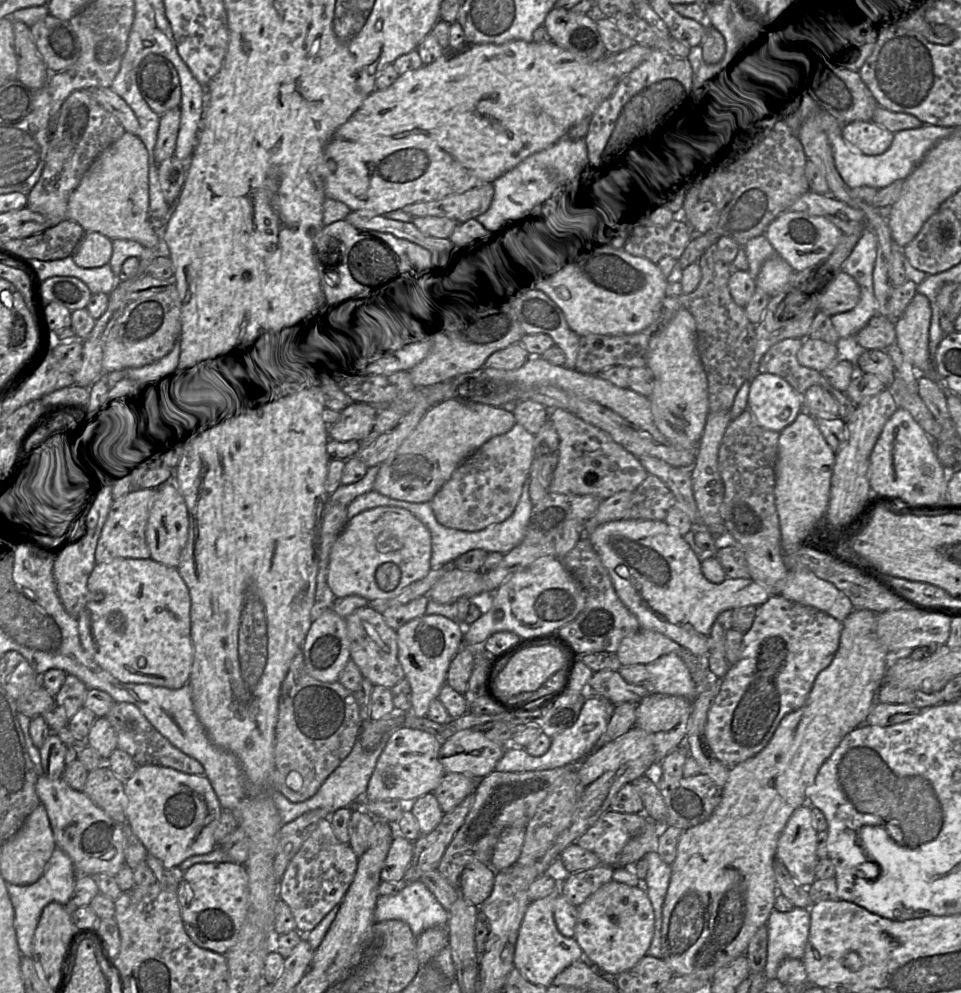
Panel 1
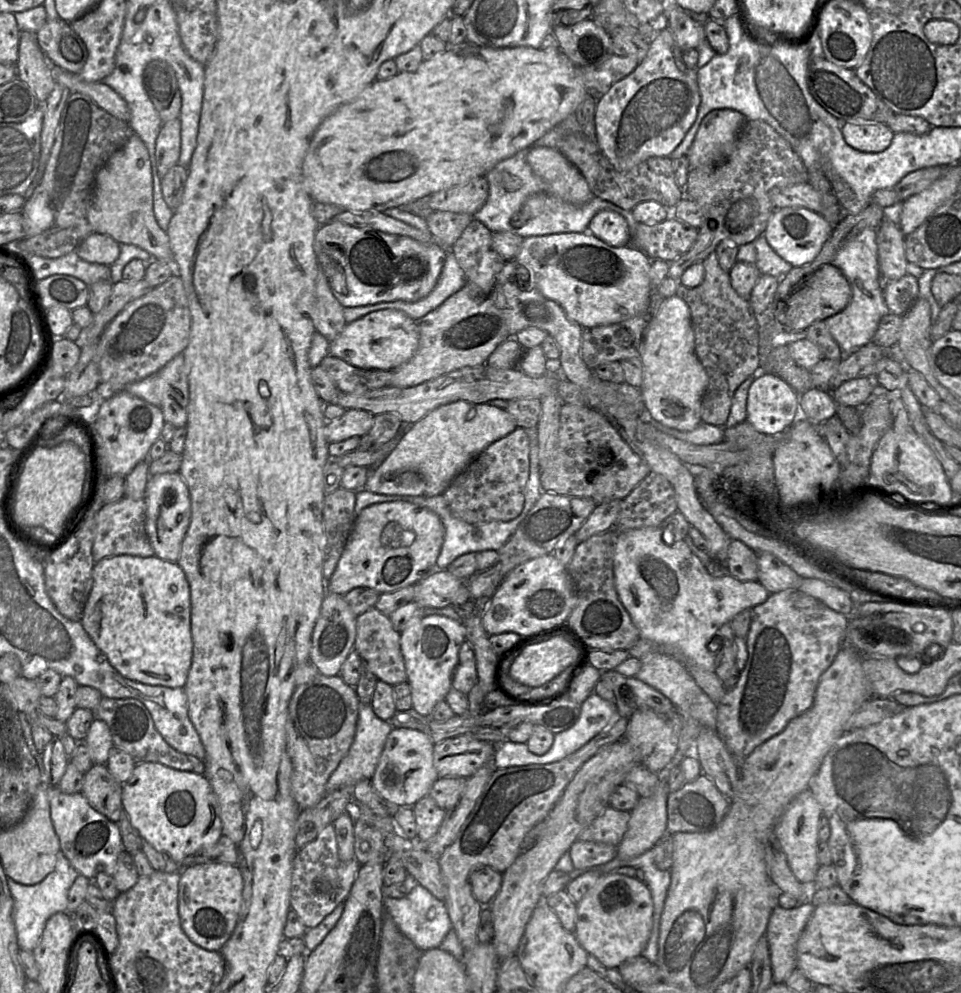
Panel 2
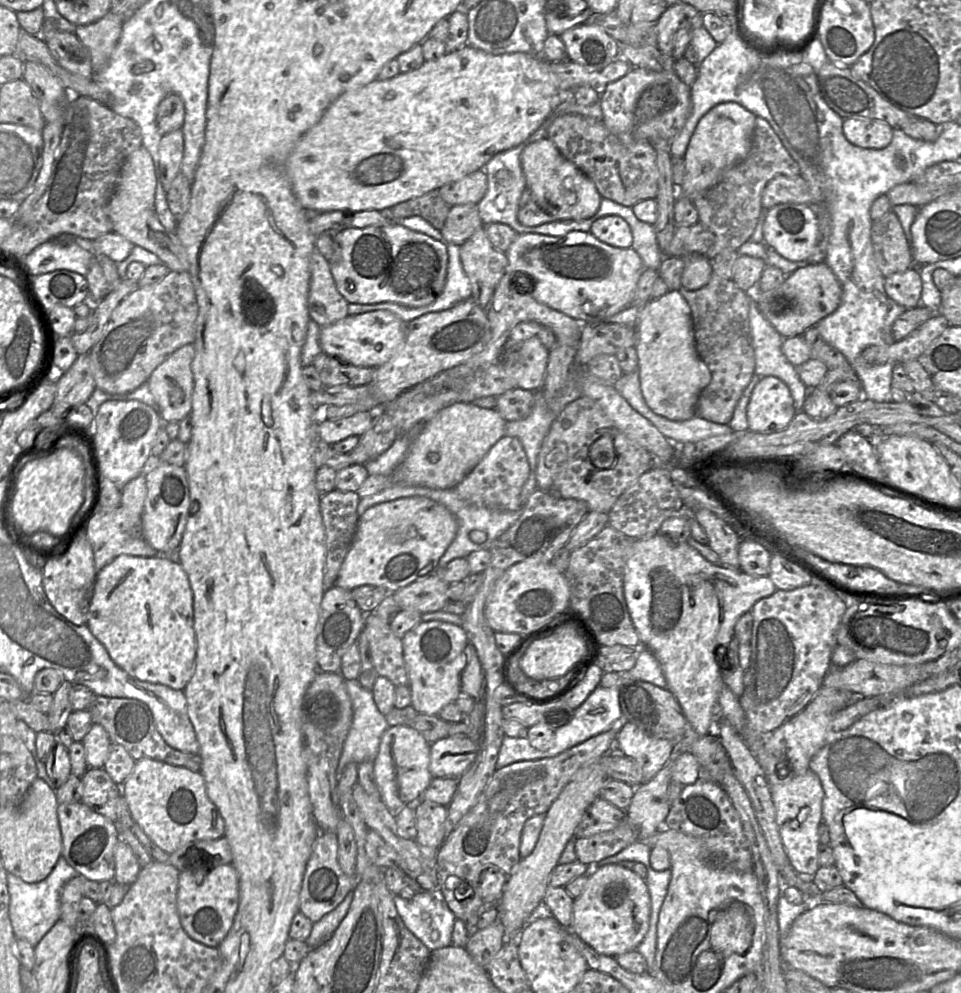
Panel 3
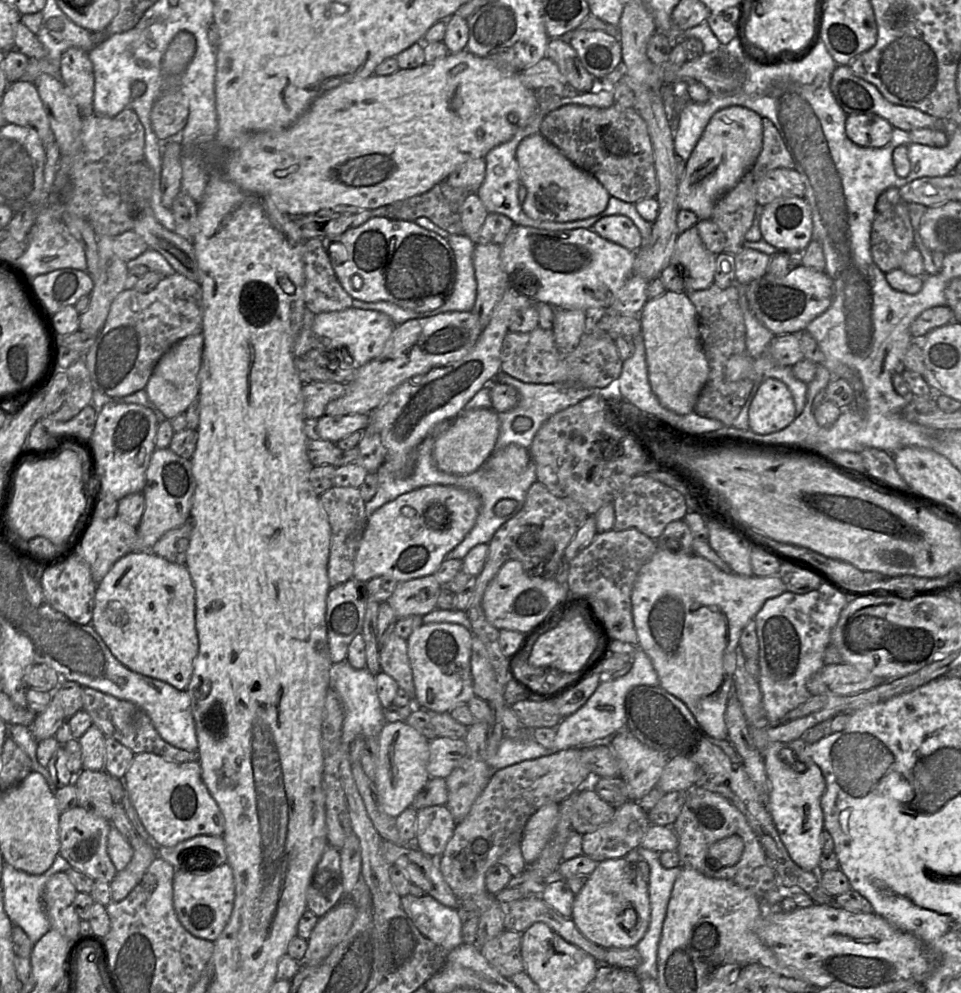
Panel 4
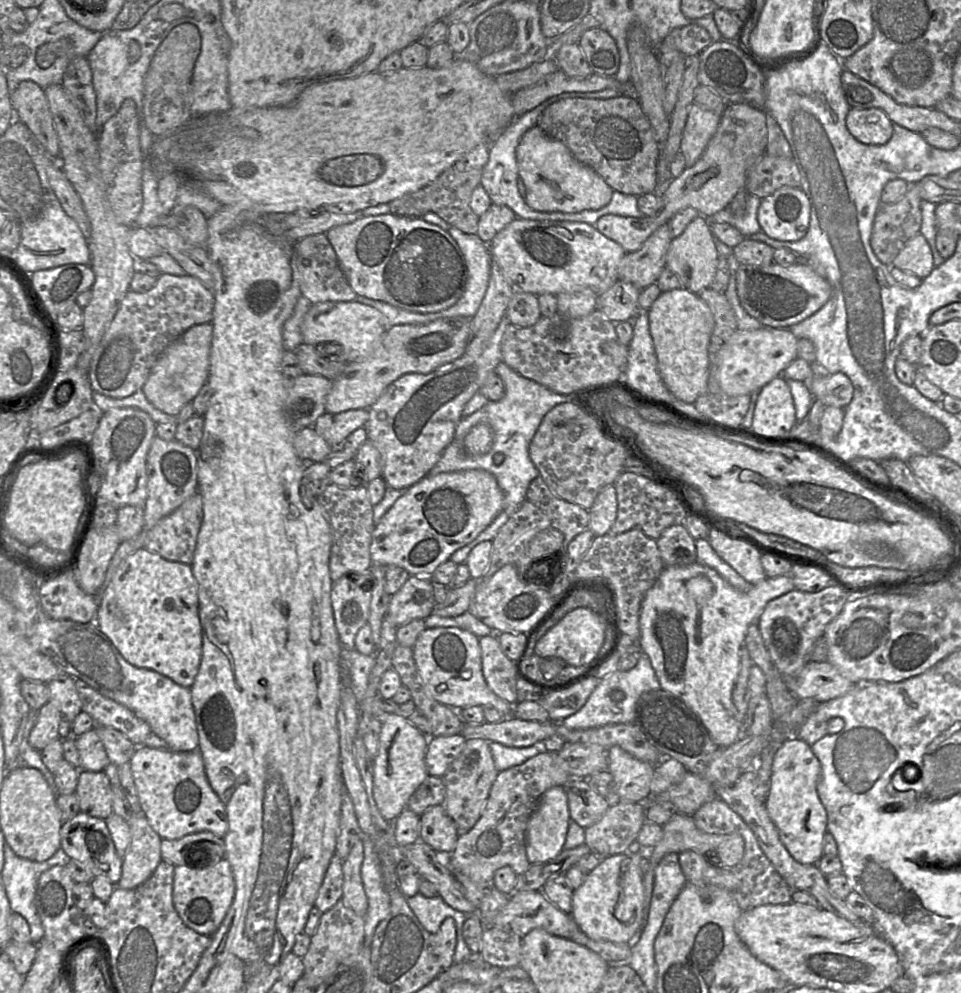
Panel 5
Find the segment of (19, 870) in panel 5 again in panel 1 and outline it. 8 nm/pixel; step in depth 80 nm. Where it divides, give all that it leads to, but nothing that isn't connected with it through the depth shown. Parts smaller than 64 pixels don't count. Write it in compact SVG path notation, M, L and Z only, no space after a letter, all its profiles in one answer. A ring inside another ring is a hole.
M56 847L46 864L43 875L37 882L24 886L6 882L14 908L14 927L18 947L23 957L33 957L34 934L44 907L51 902L65 906L72 897L76 880L77 870L72 860L63 850Z

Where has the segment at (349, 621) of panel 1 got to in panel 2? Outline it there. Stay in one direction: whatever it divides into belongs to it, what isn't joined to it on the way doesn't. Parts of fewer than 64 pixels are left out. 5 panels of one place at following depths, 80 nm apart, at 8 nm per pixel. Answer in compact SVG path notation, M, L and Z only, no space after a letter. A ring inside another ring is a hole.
M371 608L356 618L356 637L353 649L364 660L370 671L391 686L407 682L405 664L400 647L400 633L394 630L389 617Z

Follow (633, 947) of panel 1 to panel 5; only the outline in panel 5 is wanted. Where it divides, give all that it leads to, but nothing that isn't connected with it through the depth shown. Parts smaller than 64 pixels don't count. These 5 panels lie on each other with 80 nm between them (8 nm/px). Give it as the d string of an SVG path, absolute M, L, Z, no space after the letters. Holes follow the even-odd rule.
M641 845L636 853L602 857L583 884L573 891L571 916L589 938L615 943L634 941L643 924L644 885L640 862L644 859L650 864L653 849Z

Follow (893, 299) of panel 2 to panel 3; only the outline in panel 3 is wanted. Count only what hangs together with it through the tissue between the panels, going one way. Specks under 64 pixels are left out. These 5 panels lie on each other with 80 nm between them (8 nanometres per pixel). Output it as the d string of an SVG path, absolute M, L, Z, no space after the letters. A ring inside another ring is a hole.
M917 267L885 277L884 287L886 294L906 309L922 306L920 299L923 286Z

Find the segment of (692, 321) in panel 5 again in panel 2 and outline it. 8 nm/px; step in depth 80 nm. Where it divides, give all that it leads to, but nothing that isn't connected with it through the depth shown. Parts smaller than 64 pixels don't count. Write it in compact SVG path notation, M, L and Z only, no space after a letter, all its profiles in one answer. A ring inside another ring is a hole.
M676 294L666 298L651 318L641 346L644 377L640 388L645 409L661 424L680 431L692 431L701 422L701 402L708 375L695 354L691 311Z

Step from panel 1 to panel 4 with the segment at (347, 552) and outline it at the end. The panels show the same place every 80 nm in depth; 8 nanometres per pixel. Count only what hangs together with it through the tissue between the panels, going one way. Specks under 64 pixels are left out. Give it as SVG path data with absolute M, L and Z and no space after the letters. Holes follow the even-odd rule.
M443 485L418 488L384 504L367 519L355 555L352 579L367 583L375 577L387 576L397 583L402 583L434 575L447 553L461 543L471 531L478 517L480 506L480 497L474 492Z

